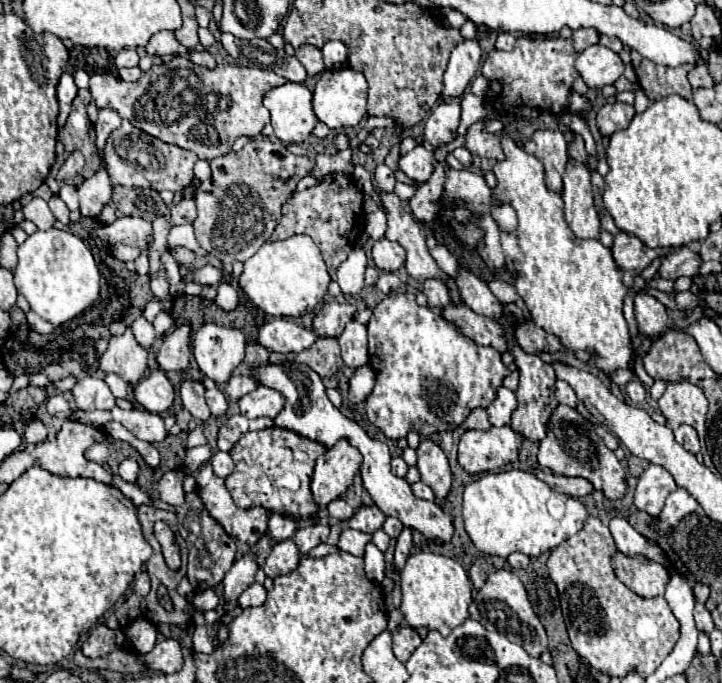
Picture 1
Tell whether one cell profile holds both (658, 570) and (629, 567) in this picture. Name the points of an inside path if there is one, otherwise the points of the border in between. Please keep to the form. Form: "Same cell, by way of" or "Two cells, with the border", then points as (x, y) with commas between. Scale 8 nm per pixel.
Same cell, by way of (643, 572)

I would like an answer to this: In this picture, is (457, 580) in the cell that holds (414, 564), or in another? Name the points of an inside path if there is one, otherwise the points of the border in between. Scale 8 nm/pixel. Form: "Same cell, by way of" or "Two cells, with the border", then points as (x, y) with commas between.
Same cell, by way of (431, 583)

